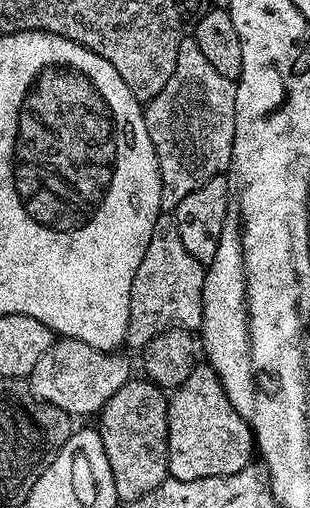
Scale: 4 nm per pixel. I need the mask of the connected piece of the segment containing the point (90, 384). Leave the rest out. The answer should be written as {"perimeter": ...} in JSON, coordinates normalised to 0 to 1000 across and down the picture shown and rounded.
{"perimeter":[[[187,667],[152,689],[152,697],[113,713],[113,728],[100,728],[87,742],[94,770],[145,795],[171,795],[203,807],[226,823],[323,813],[358,776],[371,776],[371,768],[384,768],[384,760],[423,744],[413,713],[377,699],[390,697],[310,693],[252,669]]]}

